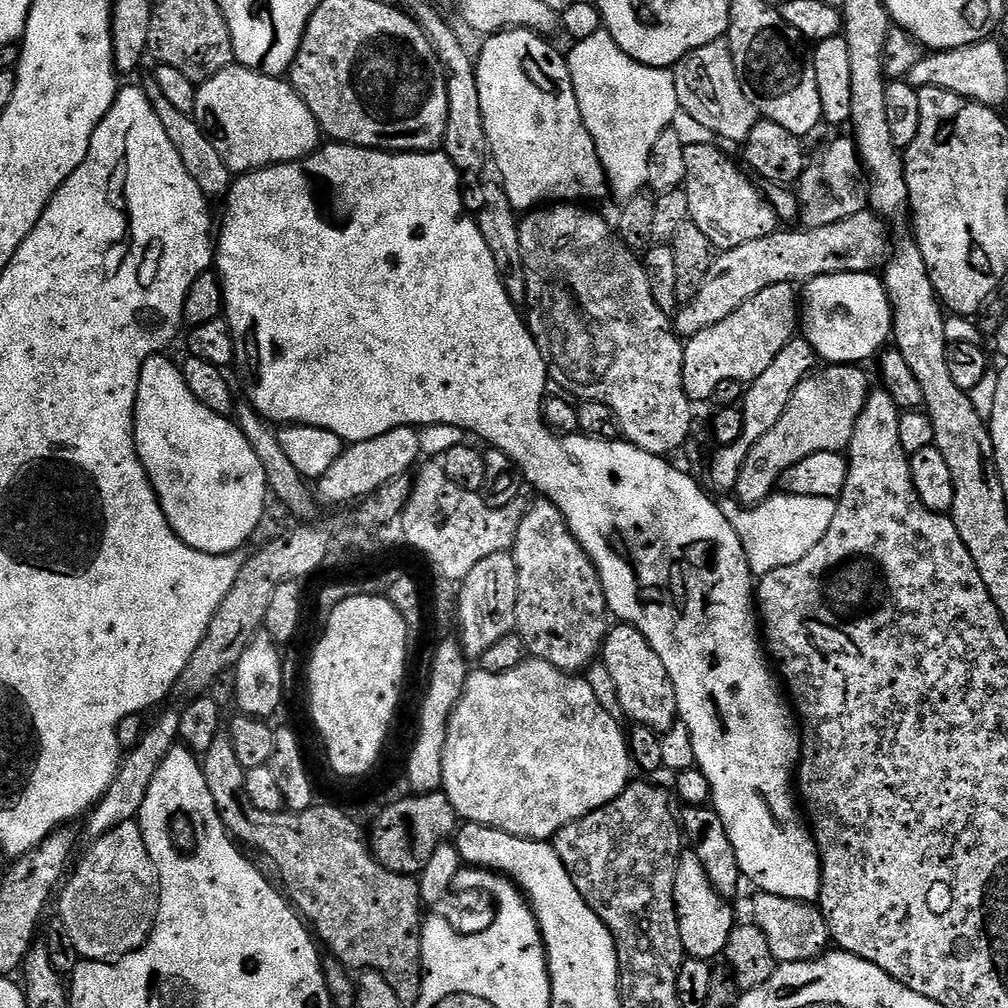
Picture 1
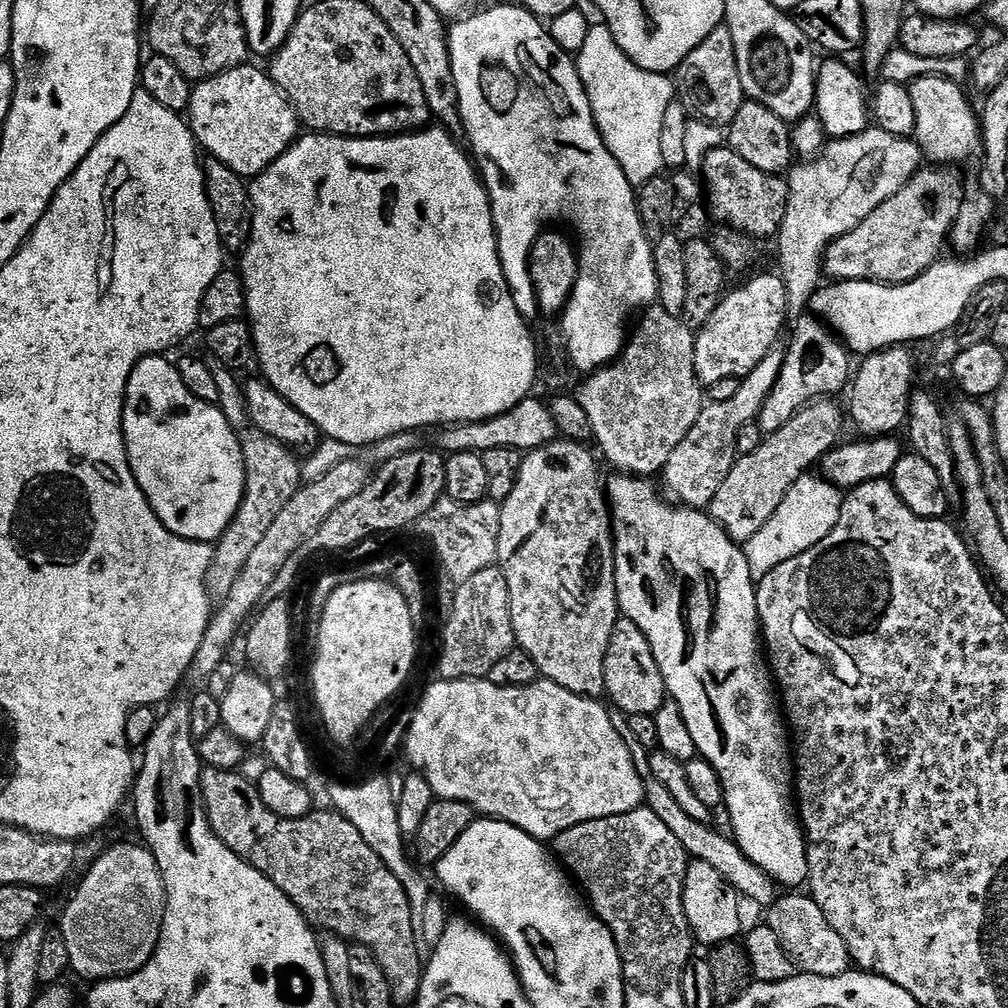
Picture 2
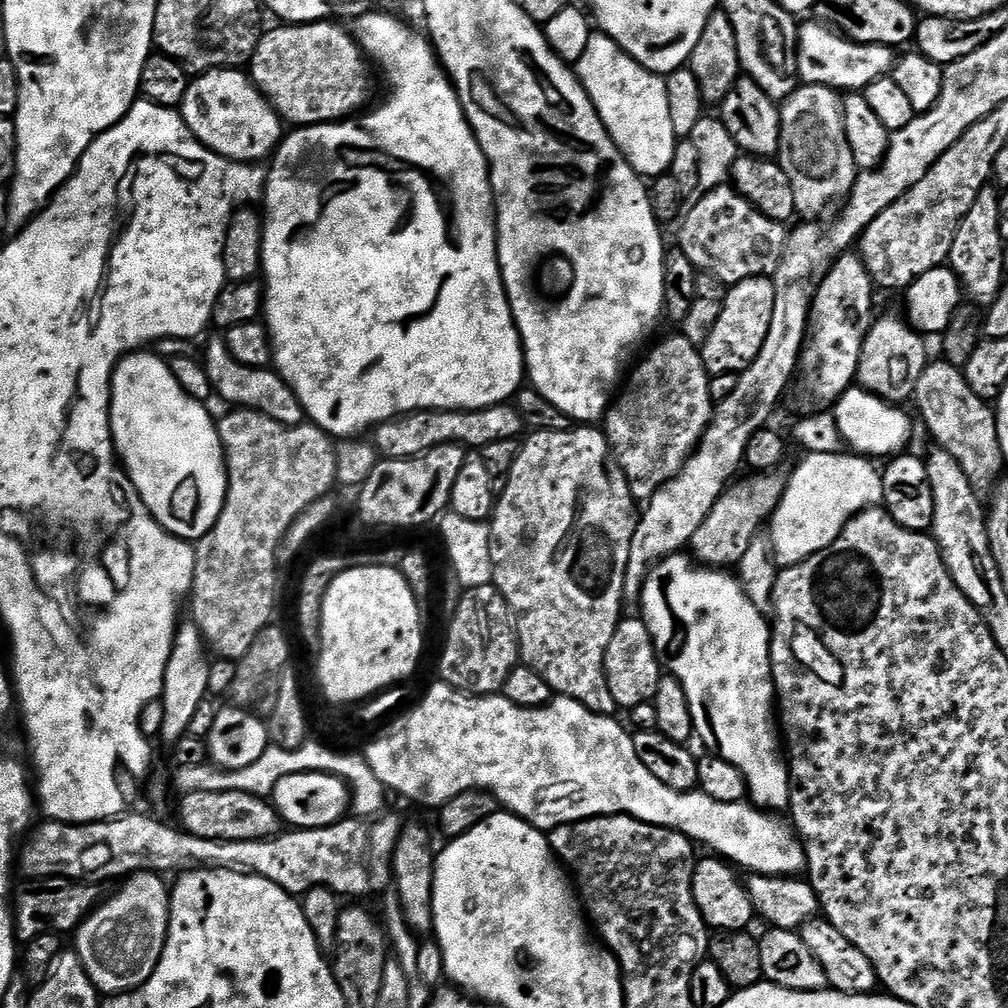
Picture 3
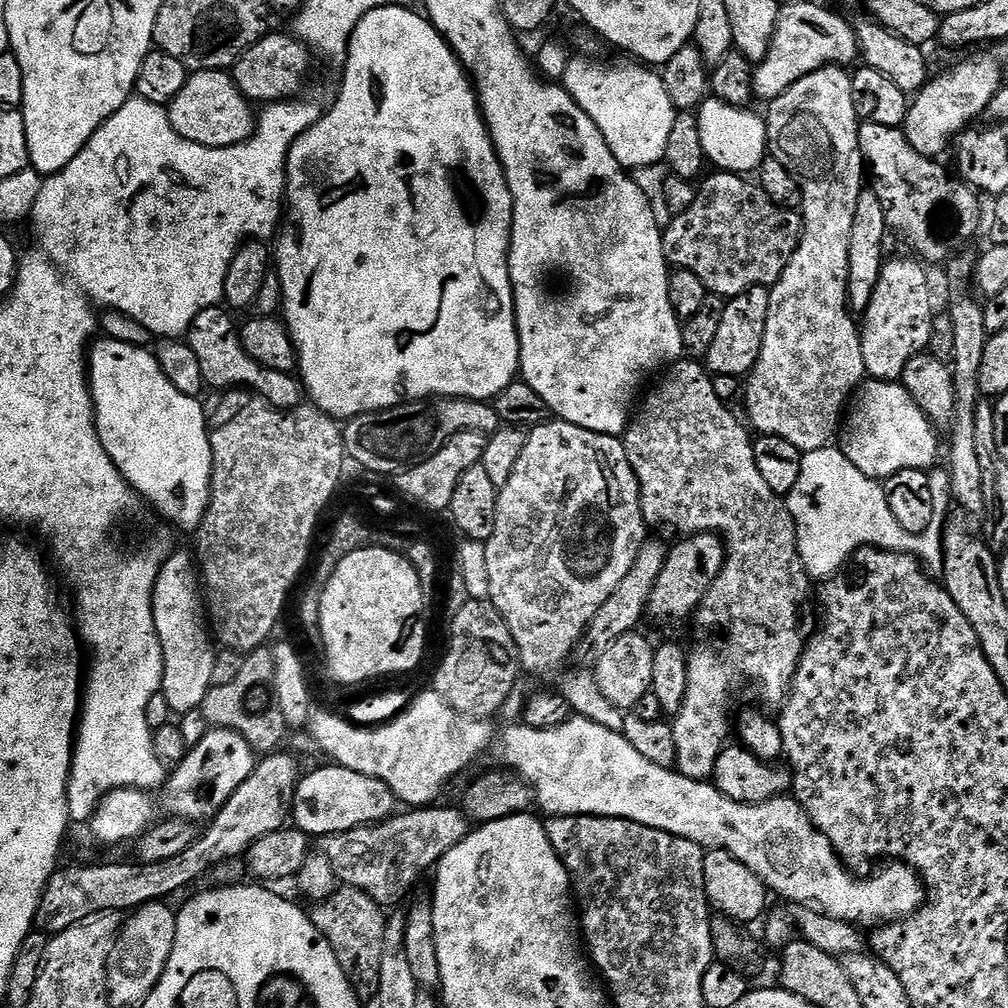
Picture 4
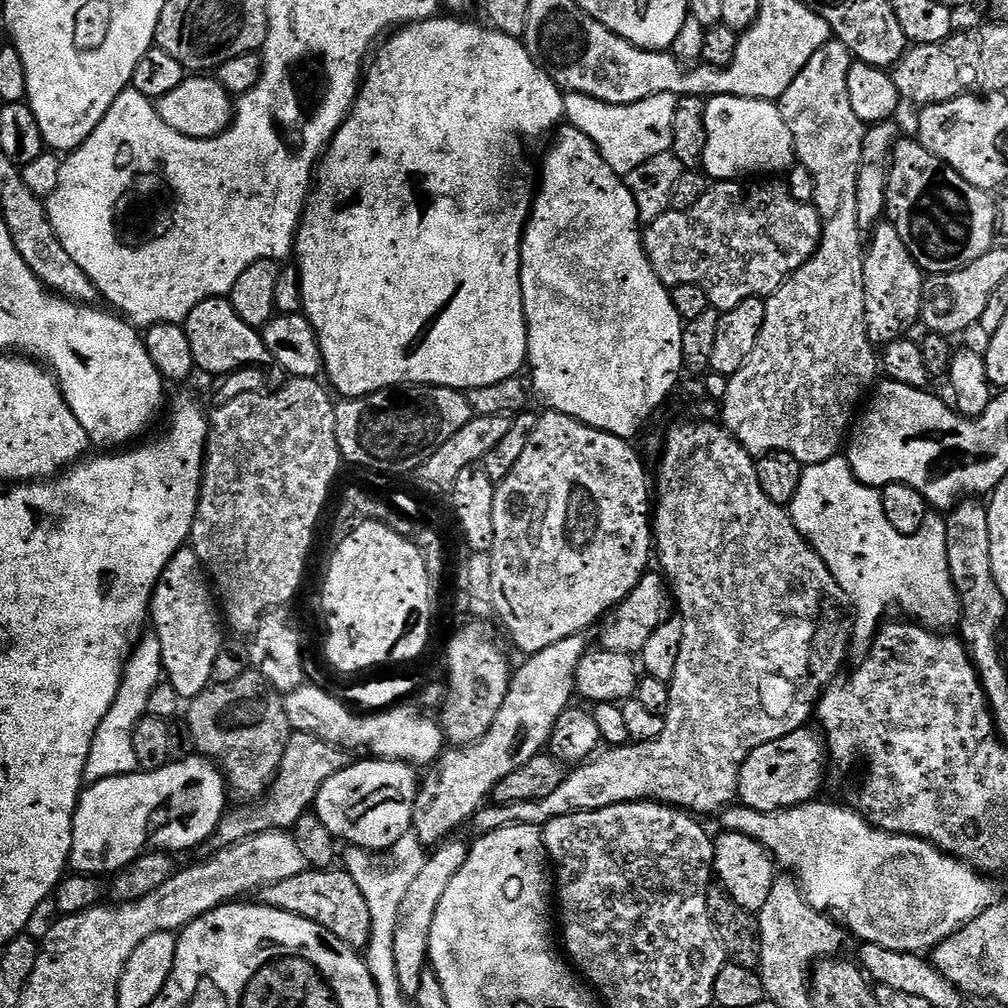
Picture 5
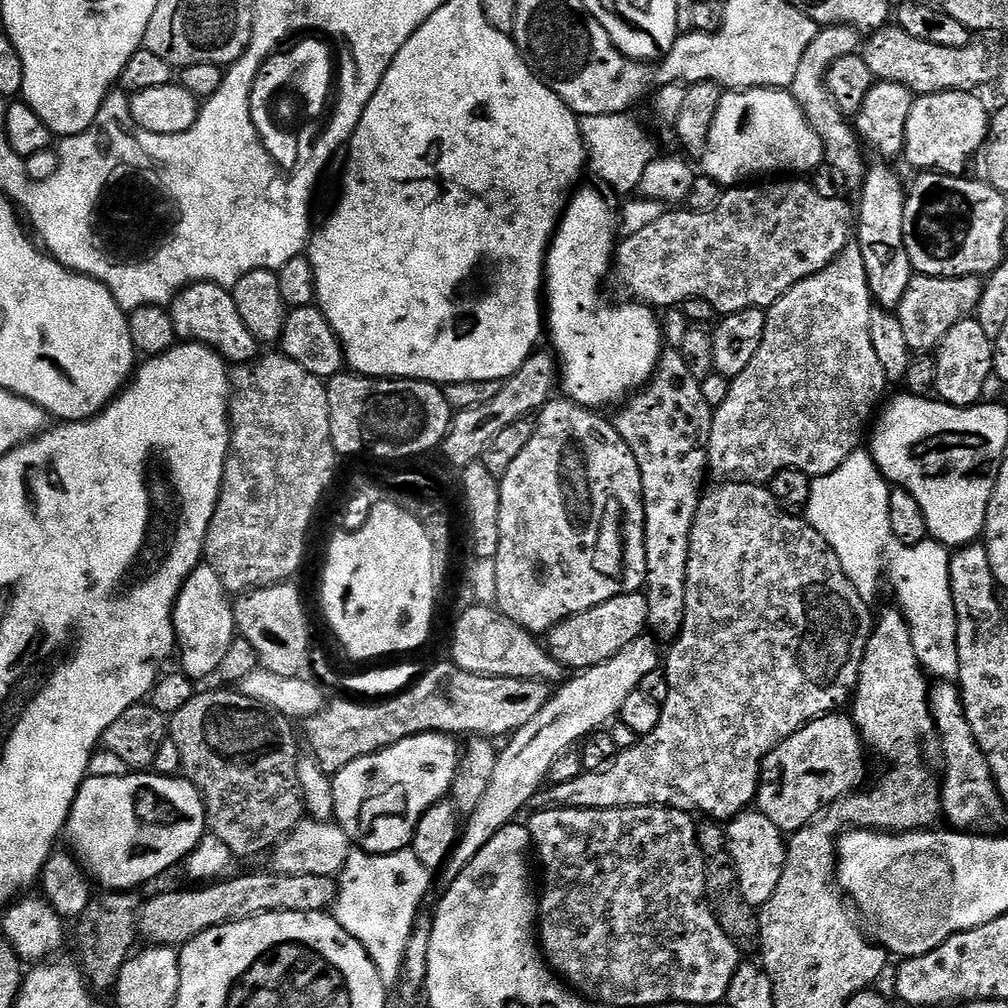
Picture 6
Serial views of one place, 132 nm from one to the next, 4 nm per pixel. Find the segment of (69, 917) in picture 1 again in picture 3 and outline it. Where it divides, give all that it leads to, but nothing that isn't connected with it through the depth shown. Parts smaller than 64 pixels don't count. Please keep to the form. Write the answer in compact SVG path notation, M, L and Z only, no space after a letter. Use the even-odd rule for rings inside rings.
M134 872L131 876L127 877L119 885L120 889L113 894L112 897L105 899L103 902L97 904L96 909L93 910L90 915L86 917L80 924L79 928L74 933L74 950L78 954L78 958L82 962L82 966L86 970L86 974L92 980L92 985L95 986L97 992L101 994L119 994L122 992L134 992L137 988L141 988L144 983L154 974L154 970L158 966L158 962L162 958L164 953L164 947L166 946L166 938L168 937L168 905L170 903L170 888L166 883L164 885L165 877L155 872Z

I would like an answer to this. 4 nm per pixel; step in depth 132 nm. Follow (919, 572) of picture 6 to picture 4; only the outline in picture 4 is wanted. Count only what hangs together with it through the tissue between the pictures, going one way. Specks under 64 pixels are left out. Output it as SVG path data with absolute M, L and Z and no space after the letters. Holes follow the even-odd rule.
M836 446L806 452L800 458L798 482L786 497L790 514L796 523L798 550L804 568L813 581L824 582L837 575L860 548L882 548L885 552L906 552L916 557L932 574L944 571L944 526L950 515L950 496L937 491L934 518L930 526L918 534L910 534L898 526L898 518L890 514L881 481L862 474L843 450Z

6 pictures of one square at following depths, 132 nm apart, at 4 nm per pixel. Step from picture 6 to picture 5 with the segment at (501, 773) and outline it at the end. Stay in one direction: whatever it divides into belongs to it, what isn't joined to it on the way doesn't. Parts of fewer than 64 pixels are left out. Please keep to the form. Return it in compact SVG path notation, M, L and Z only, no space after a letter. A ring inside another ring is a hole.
M457 838L441 843L436 852L425 859L422 870L418 870L418 878L410 882L402 903L398 906L398 922L394 922L394 967L398 973L398 986L405 996L414 998L418 994L418 986L422 984L422 974L430 964L430 949L433 947L434 914L438 914L438 902L442 902L442 894L446 894L446 886L454 882L454 874L462 870L468 857L469 845Z

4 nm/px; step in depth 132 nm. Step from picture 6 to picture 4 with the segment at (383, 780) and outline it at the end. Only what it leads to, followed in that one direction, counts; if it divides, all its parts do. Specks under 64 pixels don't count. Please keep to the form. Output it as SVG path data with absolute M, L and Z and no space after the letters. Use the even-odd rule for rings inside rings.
M328 767L332 768L316 768L309 776L308 773L301 775L296 785L290 820L299 831L312 838L333 836L336 832L379 824L397 811L398 801L386 782L349 768Z

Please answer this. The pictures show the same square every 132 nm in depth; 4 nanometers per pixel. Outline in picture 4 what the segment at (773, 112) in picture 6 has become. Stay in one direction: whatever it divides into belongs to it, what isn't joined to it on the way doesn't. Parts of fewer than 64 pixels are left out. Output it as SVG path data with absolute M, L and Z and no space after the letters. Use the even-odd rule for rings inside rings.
M709 98L700 105L698 115L702 130L702 150L705 161L713 169L721 172L752 174L769 155L768 125L765 117L761 113L759 116L752 111L751 107L736 108L732 104L727 104L725 100L715 98Z

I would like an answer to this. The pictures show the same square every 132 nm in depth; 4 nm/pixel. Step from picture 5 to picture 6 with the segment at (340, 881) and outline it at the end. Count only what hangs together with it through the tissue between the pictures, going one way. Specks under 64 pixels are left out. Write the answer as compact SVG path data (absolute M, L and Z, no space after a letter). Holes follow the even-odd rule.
M271 870L248 872L207 886L188 886L185 892L164 892L143 901L136 917L136 931L152 946L183 946L214 926L249 920L263 912L323 912L331 909L337 885L333 877L314 874L278 874Z

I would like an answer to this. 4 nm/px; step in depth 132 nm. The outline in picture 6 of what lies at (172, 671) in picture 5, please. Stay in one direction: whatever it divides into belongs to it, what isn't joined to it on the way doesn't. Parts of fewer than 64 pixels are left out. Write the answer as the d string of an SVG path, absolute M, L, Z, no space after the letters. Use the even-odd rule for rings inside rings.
M202 562L196 567L180 588L172 611L172 627L176 634L178 656L180 652L179 671L197 682L203 682L207 676L215 677L220 662L236 637L236 617L229 593L208 564Z

